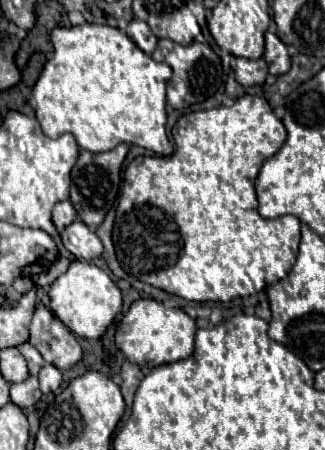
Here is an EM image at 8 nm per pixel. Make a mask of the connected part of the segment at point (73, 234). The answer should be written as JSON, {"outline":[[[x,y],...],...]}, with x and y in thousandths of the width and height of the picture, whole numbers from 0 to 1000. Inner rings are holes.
{"outline":[[[246,487],[215,496],[185,520],[191,542],[234,576],[277,580],[289,571],[314,567],[314,536],[302,522],[258,500]]]}

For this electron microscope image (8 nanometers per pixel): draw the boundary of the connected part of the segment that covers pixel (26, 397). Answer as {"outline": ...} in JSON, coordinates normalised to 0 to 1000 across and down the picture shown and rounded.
{"outline":[[[74,847],[74,851],[43,851],[31,860],[31,882],[37,882],[37,896],[43,900],[80,909],[80,904],[105,900],[129,882],[129,873],[123,873],[123,864],[92,864],[80,856],[80,847]]]}

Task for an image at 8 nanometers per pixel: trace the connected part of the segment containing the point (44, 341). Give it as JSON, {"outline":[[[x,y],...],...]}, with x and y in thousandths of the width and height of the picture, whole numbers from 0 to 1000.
{"outline":[[[117,682],[92,722],[92,767],[117,776],[142,807],[209,820],[252,798],[234,749],[142,687]]]}

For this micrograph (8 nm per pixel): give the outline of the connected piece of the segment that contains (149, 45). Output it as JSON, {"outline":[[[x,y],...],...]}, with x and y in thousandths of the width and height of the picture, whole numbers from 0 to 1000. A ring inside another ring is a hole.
{"outline":[[[406,42],[388,60],[388,78],[455,122],[468,122],[468,113],[480,109],[486,82],[462,69],[455,51],[443,51],[437,42]]]}

